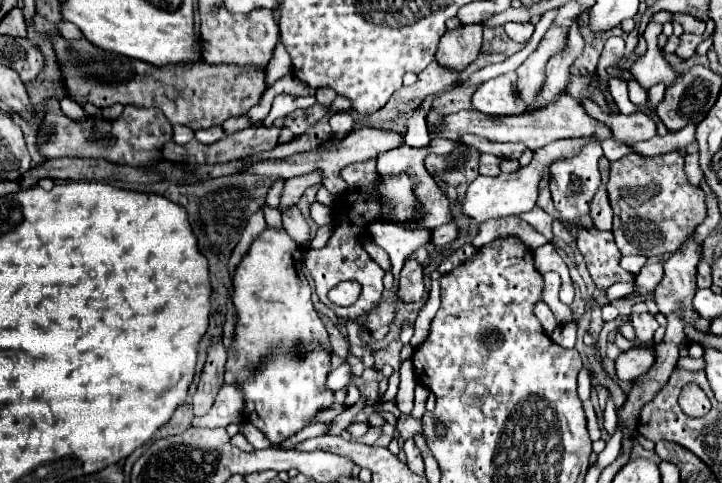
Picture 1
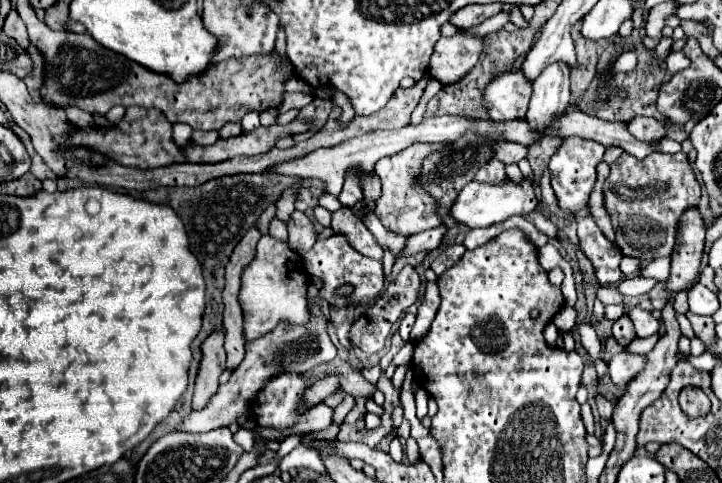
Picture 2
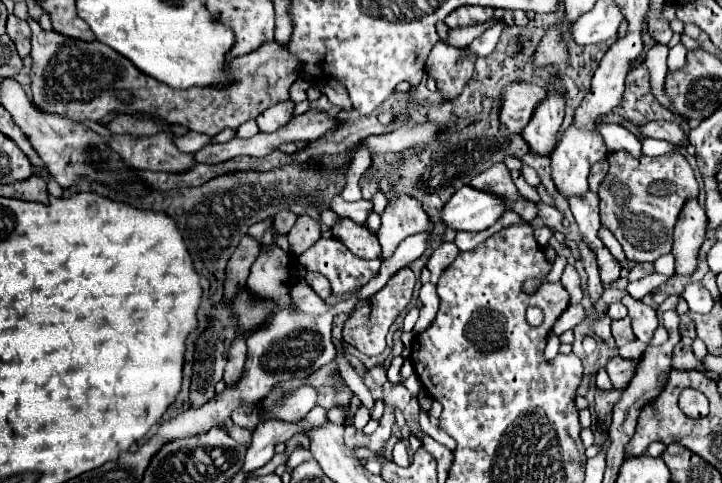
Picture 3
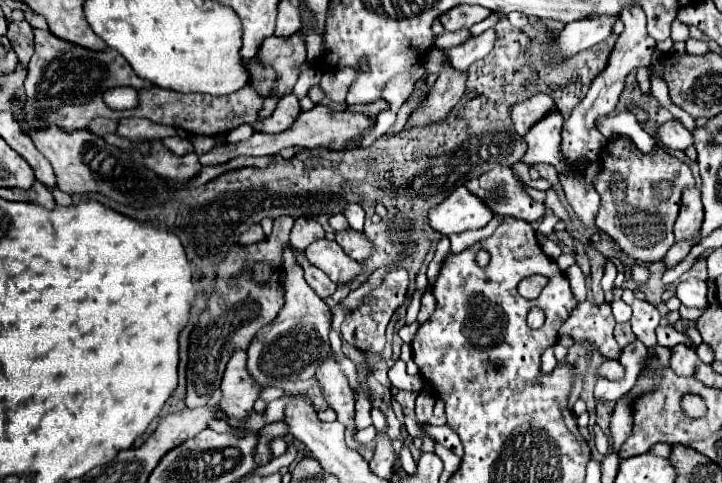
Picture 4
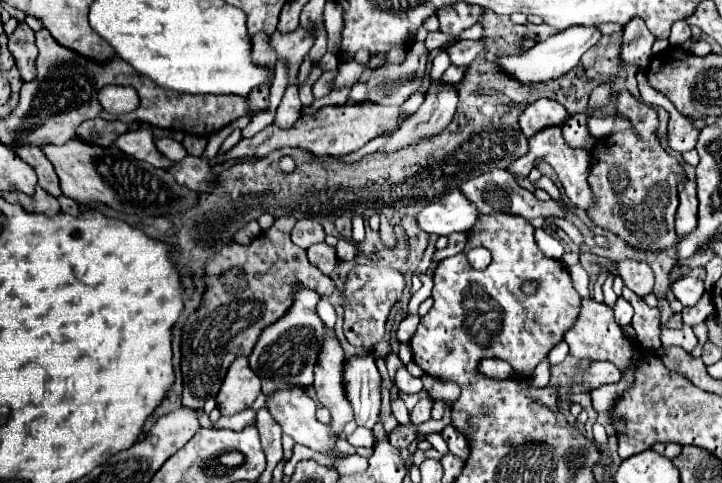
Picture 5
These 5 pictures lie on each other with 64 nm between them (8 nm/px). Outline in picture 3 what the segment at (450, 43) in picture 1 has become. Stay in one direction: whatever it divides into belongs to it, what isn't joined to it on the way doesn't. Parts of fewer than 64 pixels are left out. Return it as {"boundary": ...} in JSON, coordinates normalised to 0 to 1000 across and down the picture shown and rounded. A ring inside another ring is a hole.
{"boundary":[[[609,83],[593,116],[590,153],[604,166],[615,203],[632,203],[654,157],[657,128],[659,116],[648,112],[648,99],[632,99]]]}

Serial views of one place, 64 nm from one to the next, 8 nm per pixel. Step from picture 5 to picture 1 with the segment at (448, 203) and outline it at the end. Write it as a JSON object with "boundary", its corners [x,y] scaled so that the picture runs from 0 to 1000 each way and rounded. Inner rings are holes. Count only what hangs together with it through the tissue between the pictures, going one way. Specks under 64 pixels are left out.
{"boundary":[[[809,282],[809,286],[787,286],[787,290],[770,290],[748,311],[740,315],[740,327],[731,344],[723,344],[717,348],[715,356],[709,360],[693,360],[687,369],[681,364],[662,364],[651,385],[648,385],[648,398],[645,398],[645,414],[643,414],[643,439],[648,447],[654,447],[657,455],[662,460],[673,460],[679,451],[698,451],[698,447],[712,447],[712,443],[723,443],[723,439],[731,439],[742,427],[742,414],[745,414],[745,385],[748,385],[748,373],[753,364],[753,356],[770,335],[770,331],[784,331],[784,327],[795,327],[803,319],[803,311],[828,290],[825,282]]]}

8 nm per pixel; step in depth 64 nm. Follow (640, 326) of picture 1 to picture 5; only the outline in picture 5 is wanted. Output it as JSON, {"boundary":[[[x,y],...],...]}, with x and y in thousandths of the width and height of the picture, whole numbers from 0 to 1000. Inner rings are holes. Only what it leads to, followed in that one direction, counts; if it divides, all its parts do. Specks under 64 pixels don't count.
{"boundary":[[[873,596],[861,600],[861,617],[878,638],[875,679],[881,683],[881,704],[895,729],[909,729],[914,720],[914,642],[900,638],[884,609]]]}

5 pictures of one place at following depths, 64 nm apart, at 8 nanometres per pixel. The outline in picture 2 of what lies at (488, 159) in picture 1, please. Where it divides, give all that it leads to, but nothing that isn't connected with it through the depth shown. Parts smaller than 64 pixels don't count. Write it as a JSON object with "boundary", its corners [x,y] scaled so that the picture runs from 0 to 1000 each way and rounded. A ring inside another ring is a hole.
{"boundary":[[[687,327],[676,331],[659,360],[659,373],[665,377],[693,377],[701,373],[701,356],[698,356],[698,340]]]}

